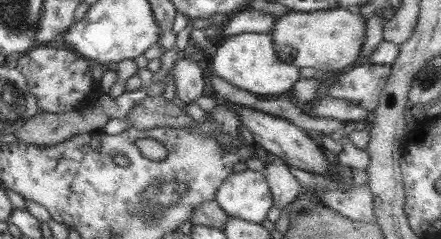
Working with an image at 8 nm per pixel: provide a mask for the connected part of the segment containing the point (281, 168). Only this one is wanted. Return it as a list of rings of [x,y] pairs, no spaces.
[[[275,161],[266,166],[265,172],[272,185],[276,206],[281,210],[287,209],[289,203],[293,203],[299,195],[300,184],[296,177],[287,164],[277,165]]]

